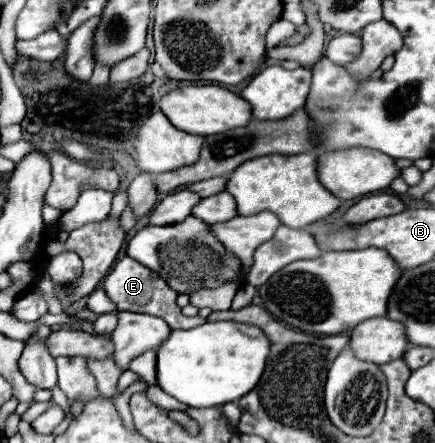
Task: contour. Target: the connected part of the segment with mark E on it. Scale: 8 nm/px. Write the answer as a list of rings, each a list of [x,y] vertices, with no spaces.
[[[124,256],[120,258],[112,270],[108,272],[108,276],[102,280],[102,286],[106,290],[106,294],[110,296],[110,300],[116,304],[118,311],[137,312],[142,314],[152,314],[152,316],[160,316],[164,318],[164,322],[174,330],[174,328],[196,328],[200,324],[204,324],[206,320],[200,316],[188,318],[182,314],[180,306],[176,304],[176,296],[178,292],[174,292],[156,272],[152,272],[150,268],[138,264],[136,260]]]

